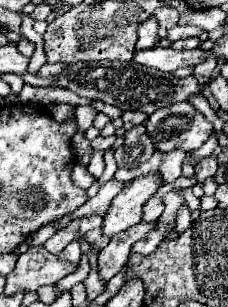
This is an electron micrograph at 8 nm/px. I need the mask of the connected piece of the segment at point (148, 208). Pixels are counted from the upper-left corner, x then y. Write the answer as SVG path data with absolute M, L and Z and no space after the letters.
M165 183L148 202L143 206L143 220L147 223L156 221L164 210L164 204L162 202L162 196L173 190L173 187L169 183Z

